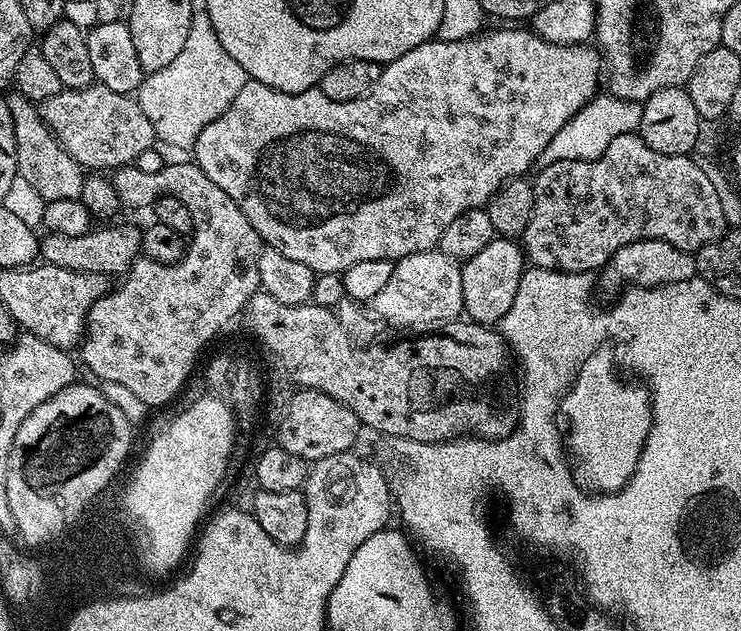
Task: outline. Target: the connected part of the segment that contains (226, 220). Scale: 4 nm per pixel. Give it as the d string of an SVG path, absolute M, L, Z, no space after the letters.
M168 162L156 174L146 174L135 166L125 166L115 169L111 181L125 205L129 204L132 208L140 208L143 204L152 206L160 196L173 196L182 202L182 206L186 206L186 210L190 210L192 219L192 234L183 258L176 264L159 265L158 270L152 270L156 272L129 271L117 288L115 285L98 297L88 311L88 327L78 348L85 366L98 379L105 380L108 384L117 384L118 387L125 388L134 399L141 400L152 408L160 408L183 390L200 351L239 312L241 315L248 299L256 295L260 288L258 258L262 241L258 230L250 226L250 218L242 214L238 202L234 202L234 198L230 198L222 186L214 186L214 182L206 178L206 170L202 170L195 162Z

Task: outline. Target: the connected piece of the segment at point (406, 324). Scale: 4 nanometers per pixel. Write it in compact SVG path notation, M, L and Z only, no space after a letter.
M439 250L410 254L406 258L395 261L390 274L390 282L379 291L371 300L371 307L376 307L376 312L388 324L396 328L416 328L412 330L432 330L437 326L451 324L463 313L462 302L462 274L461 265L457 261L442 254Z

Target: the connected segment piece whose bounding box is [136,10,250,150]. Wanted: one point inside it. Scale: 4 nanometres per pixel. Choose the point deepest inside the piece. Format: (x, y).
(180, 100)

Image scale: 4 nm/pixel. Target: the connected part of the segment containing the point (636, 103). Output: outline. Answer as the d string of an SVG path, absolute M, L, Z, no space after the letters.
M611 94L597 95L585 108L565 122L562 130L550 138L546 150L540 155L541 165L562 162L563 160L593 160L602 155L606 146L622 134L639 133L642 122L643 103L639 100L619 100Z

